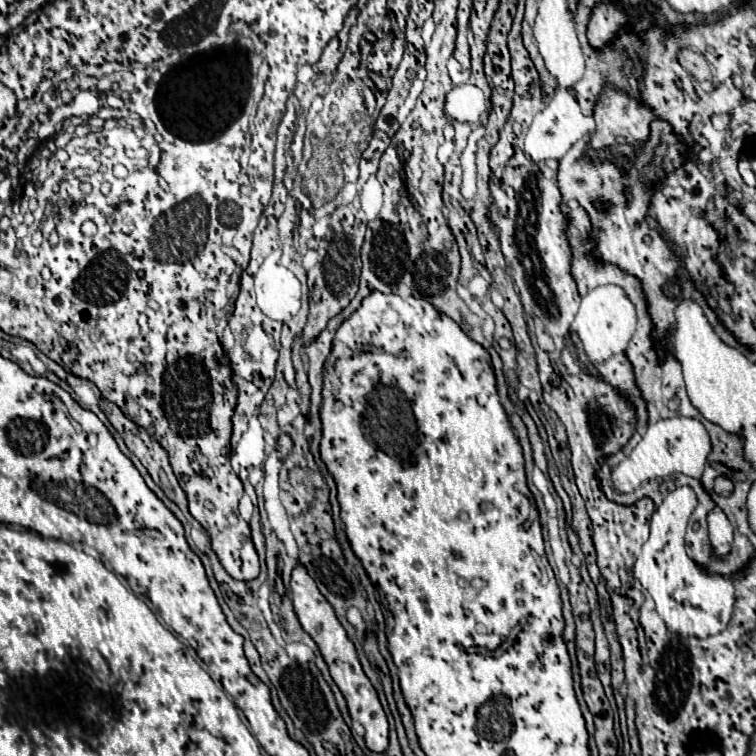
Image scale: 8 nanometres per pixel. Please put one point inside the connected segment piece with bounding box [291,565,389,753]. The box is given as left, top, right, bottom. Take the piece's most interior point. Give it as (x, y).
(317, 617)

